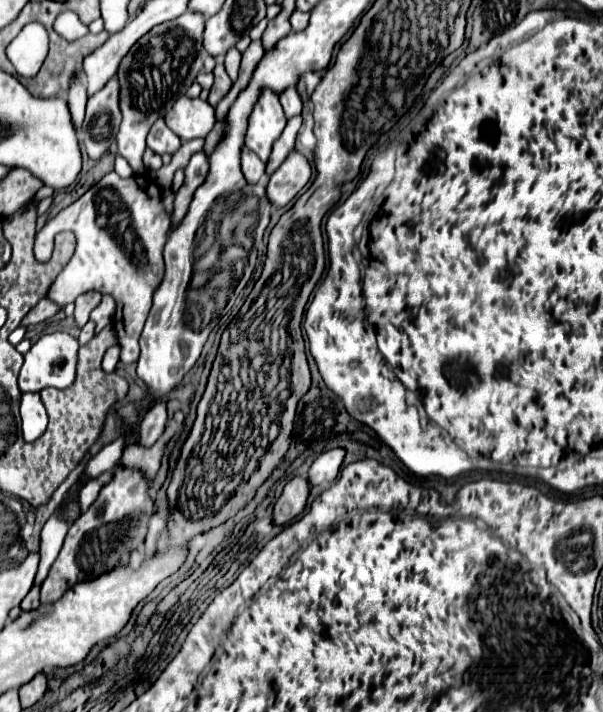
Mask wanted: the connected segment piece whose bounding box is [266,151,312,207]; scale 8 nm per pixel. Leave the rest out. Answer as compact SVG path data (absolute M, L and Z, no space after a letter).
M292 151L292 155L270 175L270 181L266 187L268 199L274 205L284 207L310 181L310 173L312 171L310 171L308 159L298 151Z

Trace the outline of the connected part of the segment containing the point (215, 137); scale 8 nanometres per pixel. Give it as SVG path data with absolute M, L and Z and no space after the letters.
M216 121L214 129L212 129L212 131L208 133L208 137L206 137L204 151L210 155L210 153L212 153L212 149L216 149L216 145L222 141L222 137L224 137L224 121Z

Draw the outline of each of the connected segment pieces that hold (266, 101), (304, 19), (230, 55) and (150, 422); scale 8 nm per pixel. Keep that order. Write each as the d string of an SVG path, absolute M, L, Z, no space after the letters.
M262 89L248 117L244 145L252 149L266 163L274 141L284 131L284 125L286 125L286 115L282 111L278 95L272 89Z
M294 9L292 15L290 15L290 25L292 25L292 29L294 29L294 31L306 29L306 25L308 25L308 17L310 17L310 13L302 13L302 11Z
M230 47L228 53L226 53L226 61L224 61L224 65L226 65L226 71L228 71L228 75L230 75L232 81L236 81L236 77L238 77L240 59L242 59L242 53L240 53L236 47Z
M162 399L162 401L158 401L150 407L148 415L140 423L140 427L142 427L140 443L142 445L152 445L162 435L164 425L166 425L166 401Z

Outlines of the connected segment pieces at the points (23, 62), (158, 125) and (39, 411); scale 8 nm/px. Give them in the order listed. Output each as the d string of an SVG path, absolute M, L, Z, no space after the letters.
M39 22L23 27L6 48L6 55L22 77L32 77L42 67L49 50L49 36Z
M158 119L150 133L148 133L148 139L146 139L146 145L158 153L158 155L164 155L164 153L170 153L174 155L178 149L180 149L180 137L168 129L168 125L164 123L164 119Z
M24 393L22 395L20 417L22 417L24 441L36 441L46 431L48 415L46 415L46 409L44 409L38 393Z

